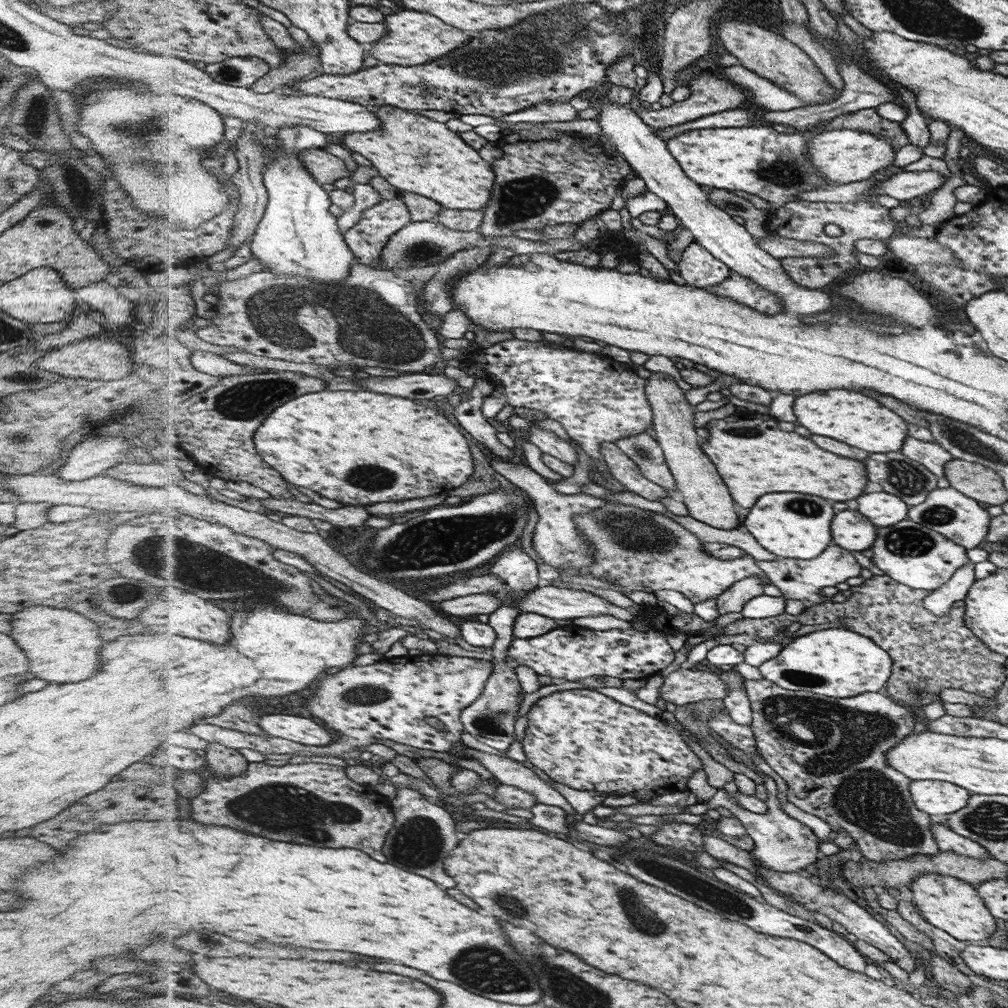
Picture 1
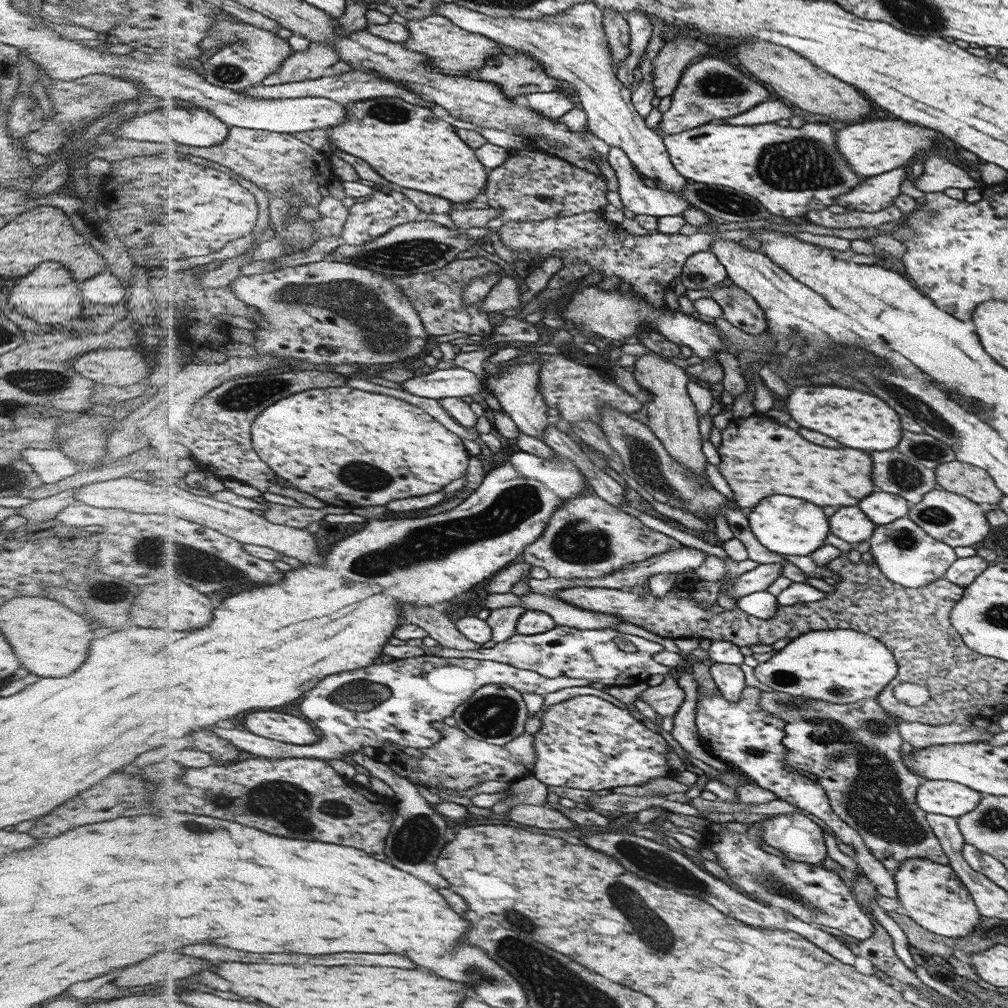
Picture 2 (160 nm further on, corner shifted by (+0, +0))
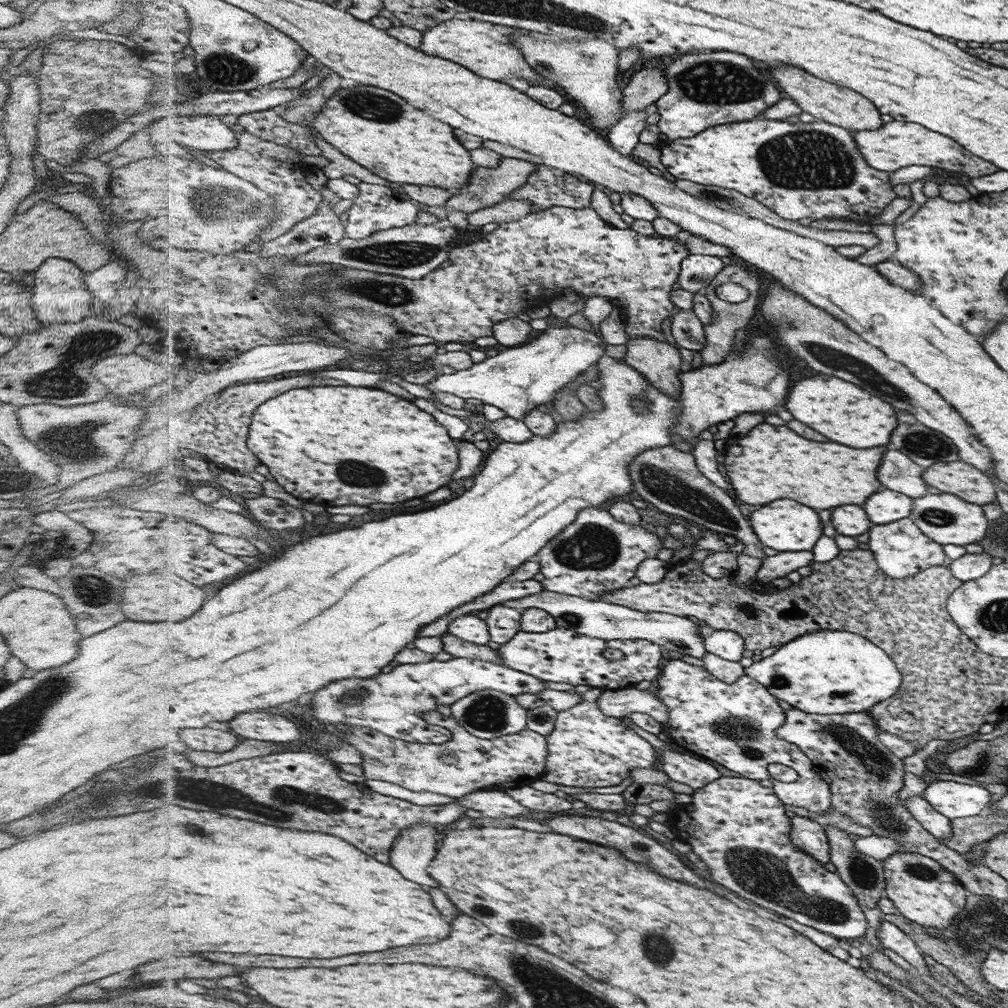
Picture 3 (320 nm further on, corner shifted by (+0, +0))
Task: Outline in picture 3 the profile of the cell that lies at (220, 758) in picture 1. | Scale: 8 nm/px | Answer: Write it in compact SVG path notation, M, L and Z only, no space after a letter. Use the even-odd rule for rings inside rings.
M186 728L182 730L182 747L198 751L223 753L234 750L241 743L241 738L234 731L206 728Z

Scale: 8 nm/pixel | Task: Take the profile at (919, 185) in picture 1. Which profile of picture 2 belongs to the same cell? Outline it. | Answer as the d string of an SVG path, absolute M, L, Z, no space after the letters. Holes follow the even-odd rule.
M928 154L923 160L922 175L912 180L918 190L925 193L943 192L946 188L984 188L984 182L972 179L962 168L952 164L948 159L938 154Z

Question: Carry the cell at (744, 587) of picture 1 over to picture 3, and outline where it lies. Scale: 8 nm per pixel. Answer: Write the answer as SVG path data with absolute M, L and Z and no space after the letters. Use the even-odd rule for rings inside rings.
M811 551L779 552L774 556L766 556L758 569L756 582L770 584L774 578L786 577L789 572L810 565L812 560Z

